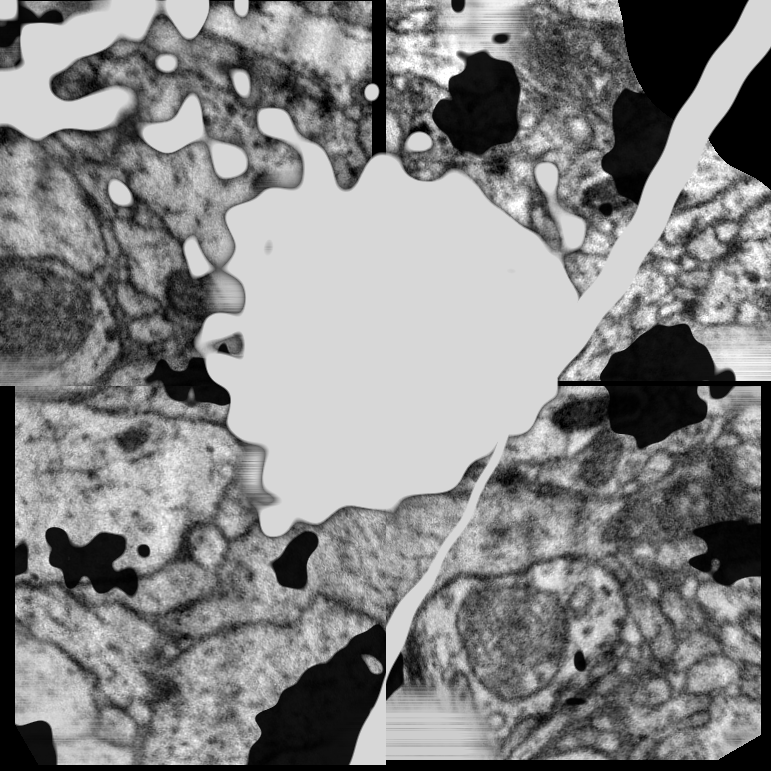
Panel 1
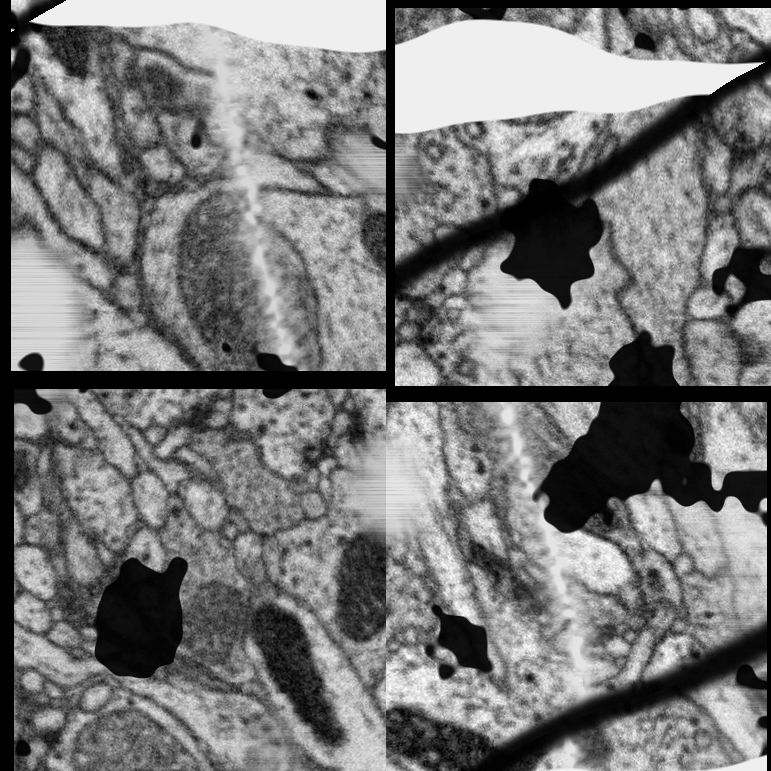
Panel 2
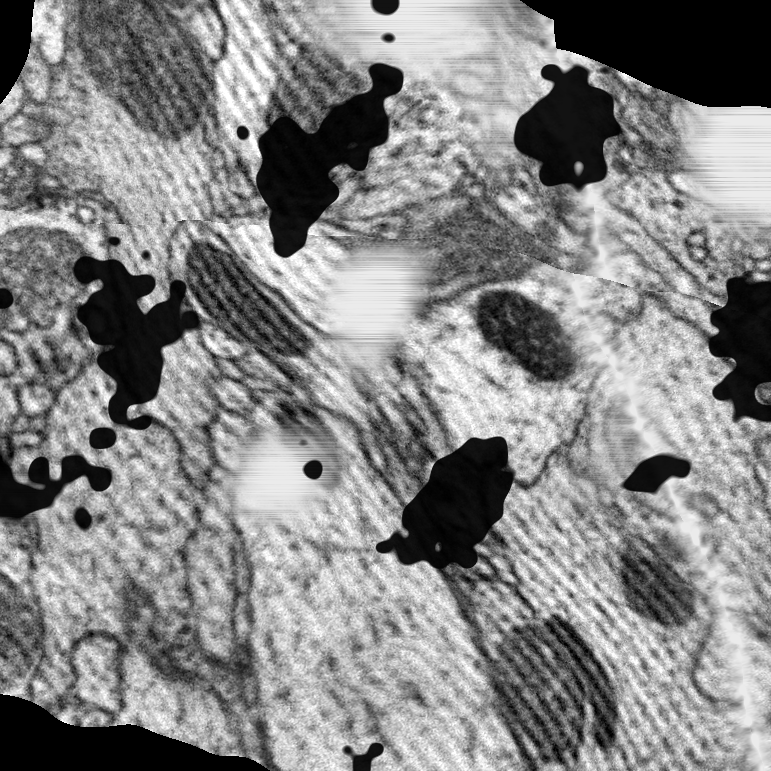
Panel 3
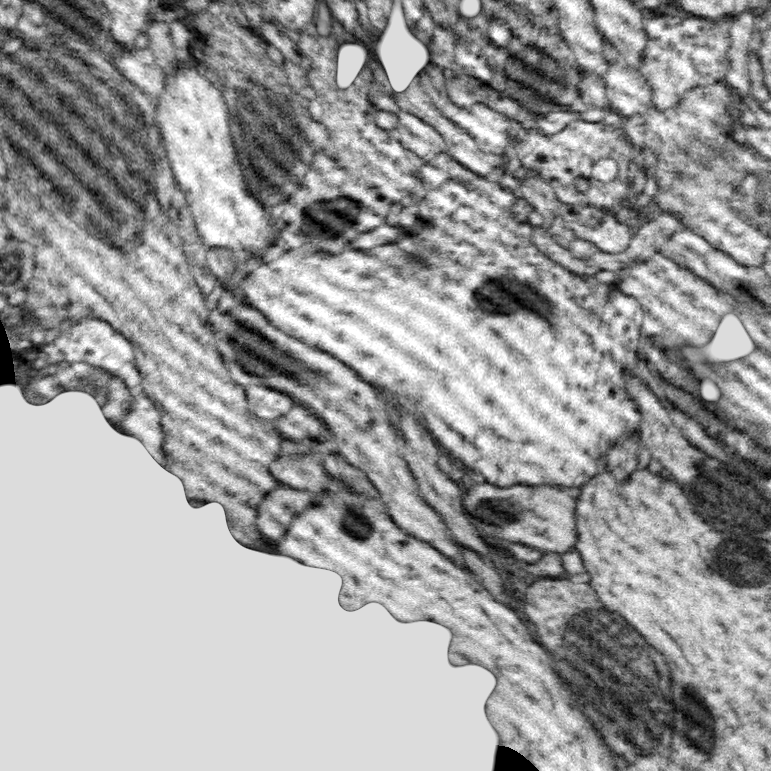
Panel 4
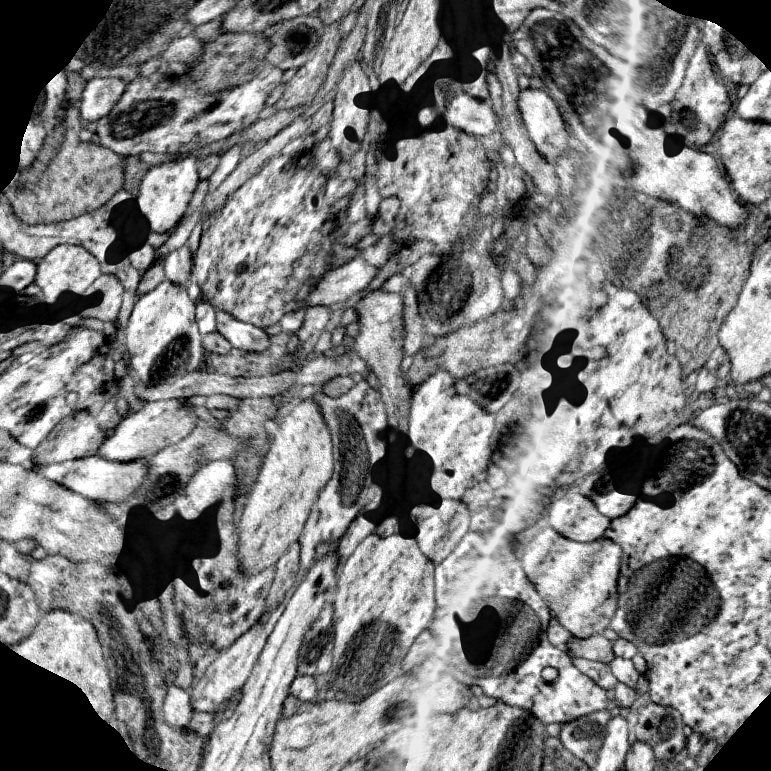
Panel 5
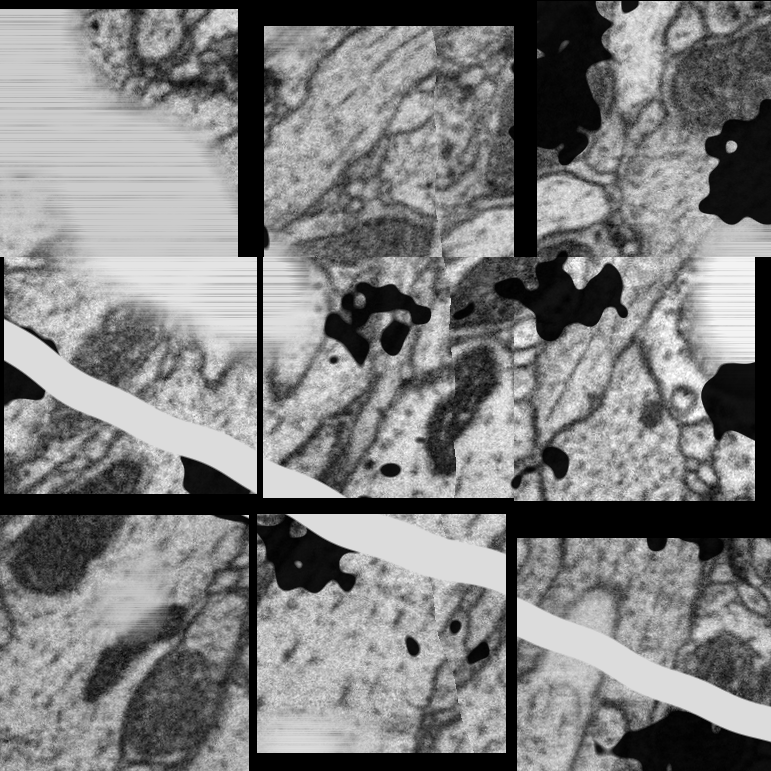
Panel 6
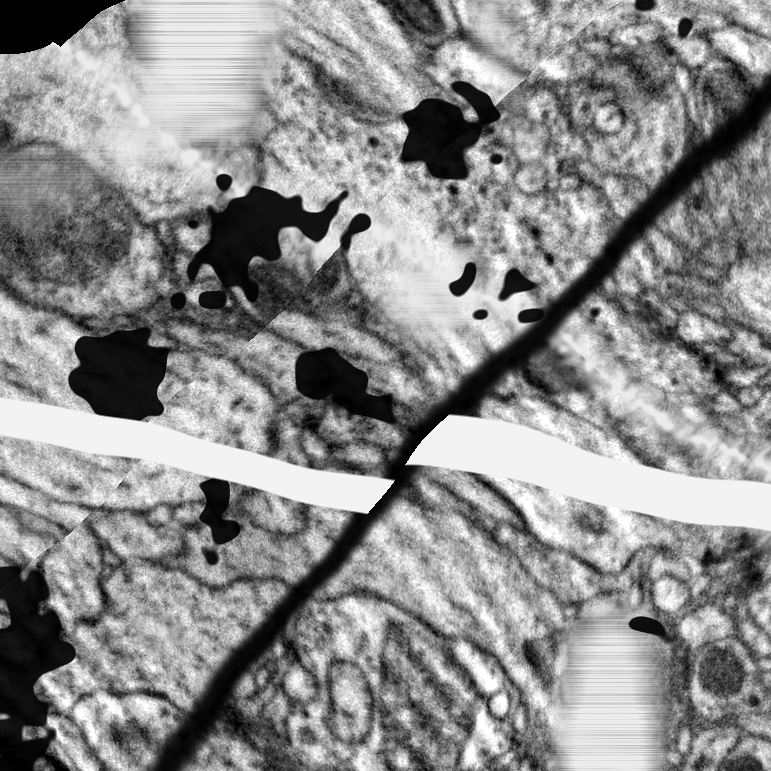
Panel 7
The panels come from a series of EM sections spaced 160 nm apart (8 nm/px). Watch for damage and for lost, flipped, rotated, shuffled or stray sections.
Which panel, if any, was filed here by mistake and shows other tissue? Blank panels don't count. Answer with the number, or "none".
5

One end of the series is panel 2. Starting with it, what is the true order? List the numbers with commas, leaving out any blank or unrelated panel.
2, 1, 7, 4, 3, 6

